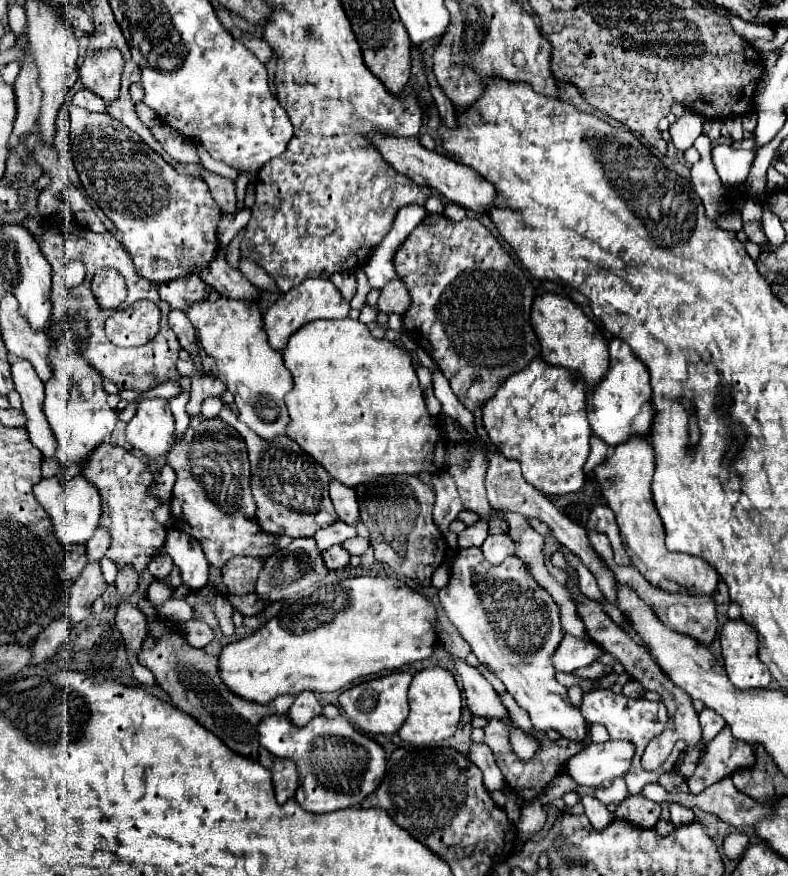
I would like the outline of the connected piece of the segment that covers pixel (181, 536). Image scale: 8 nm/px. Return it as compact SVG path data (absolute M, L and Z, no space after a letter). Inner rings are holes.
M169 528L165 552L181 570L181 580L185 586L189 586L189 590L199 590L207 584L209 566L207 560L203 558L201 546L195 540L191 540L191 536L177 528Z

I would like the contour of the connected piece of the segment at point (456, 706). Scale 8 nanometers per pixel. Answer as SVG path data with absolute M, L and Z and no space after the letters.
M425 668L413 676L409 686L411 712L399 728L399 738L409 744L427 744L447 740L455 734L461 720L461 692L453 674L445 668Z

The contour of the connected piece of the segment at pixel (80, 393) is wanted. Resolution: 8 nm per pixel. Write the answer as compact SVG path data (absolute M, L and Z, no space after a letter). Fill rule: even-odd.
M49 328L49 332L53 338L49 362L51 362L55 374L45 384L43 412L57 438L55 460L61 466L59 482L65 486L71 478L75 478L83 472L83 466L89 460L89 456L93 454L93 450L113 432L113 428L119 420L117 418L119 412L109 408L107 392L103 390L103 384L101 384L101 376L95 374L95 370L91 370L91 366L87 366L87 362L83 362L83 358L79 358L79 354L75 354L77 336L73 332L67 334L67 330L63 334L63 338L59 338L59 334L53 332L53 328Z

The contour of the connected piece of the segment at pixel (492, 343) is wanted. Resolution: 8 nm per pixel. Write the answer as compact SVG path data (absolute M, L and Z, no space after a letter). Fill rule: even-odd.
M429 214L399 246L395 270L411 294L411 306L401 316L403 332L437 362L453 394L465 408L475 410L483 406L511 374L523 370L541 354L539 338L531 326L531 308L537 290L507 248L479 218L465 216L459 222L451 222L441 214Z

